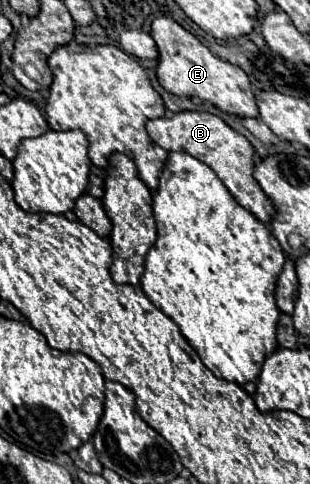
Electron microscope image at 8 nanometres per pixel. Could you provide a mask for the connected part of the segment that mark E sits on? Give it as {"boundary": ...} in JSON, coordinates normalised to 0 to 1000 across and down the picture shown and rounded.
{"boundary":[[[506,35],[487,48],[481,68],[506,93],[506,163],[532,188],[577,200],[642,200],[687,213],[719,233],[758,233],[771,242],[829,242],[823,196],[810,188],[803,159],[765,134],[694,118],[655,89],[642,89],[610,64],[597,64],[552,35]]]}

